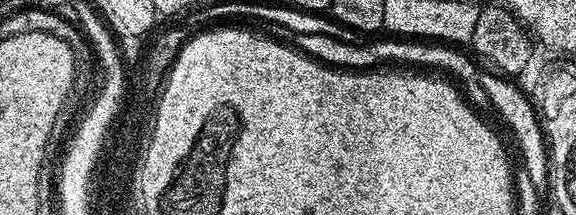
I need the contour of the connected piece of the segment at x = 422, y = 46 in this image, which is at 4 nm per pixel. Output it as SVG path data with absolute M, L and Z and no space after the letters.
M297 33L293 37L294 48L298 49L300 53L328 66L328 67L342 67L347 71L367 71L372 67L379 67L382 61L400 61L400 66L403 67L423 67L419 65L432 65L432 70L442 71L444 74L450 75L452 78L460 77L461 80L467 81L475 73L476 62L472 60L470 56L466 57L463 53L458 53L458 48L452 47L447 43L424 43L419 39L387 39L391 41L375 41L379 39L371 39L371 41L366 45L366 43L360 43L358 45L350 45L349 43L337 43L337 39L329 39L329 35L313 35L312 33Z

